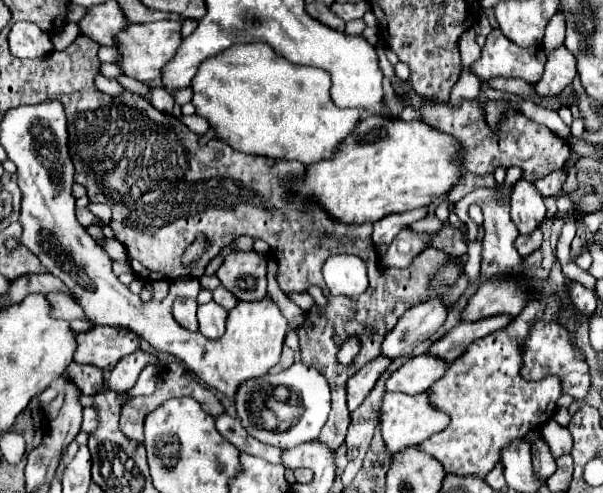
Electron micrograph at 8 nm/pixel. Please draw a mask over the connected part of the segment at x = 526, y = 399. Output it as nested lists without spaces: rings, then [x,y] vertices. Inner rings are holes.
[[[555,299],[533,301],[527,305],[505,331],[491,333],[485,339],[477,339],[467,351],[457,357],[445,375],[435,381],[429,391],[431,407],[445,411],[451,419],[445,431],[419,443],[419,451],[435,457],[445,473],[453,475],[475,475],[487,477],[487,473],[499,463],[497,453],[505,441],[523,437],[529,431],[543,427],[555,411],[555,401],[561,397],[561,385],[557,377],[541,381],[525,381],[519,375],[521,367],[521,341],[529,335],[529,325],[541,317],[543,321],[559,321],[561,303]]]

